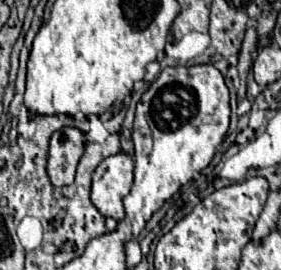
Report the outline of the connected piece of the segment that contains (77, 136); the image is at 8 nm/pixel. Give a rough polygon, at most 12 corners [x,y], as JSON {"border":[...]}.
{"border":[[85,133],[51,135],[47,173],[55,187],[73,183]]}

